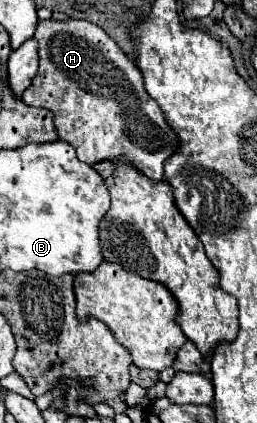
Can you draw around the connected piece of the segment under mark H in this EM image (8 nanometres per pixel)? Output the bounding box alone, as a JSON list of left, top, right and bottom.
[22,19,180,179]

